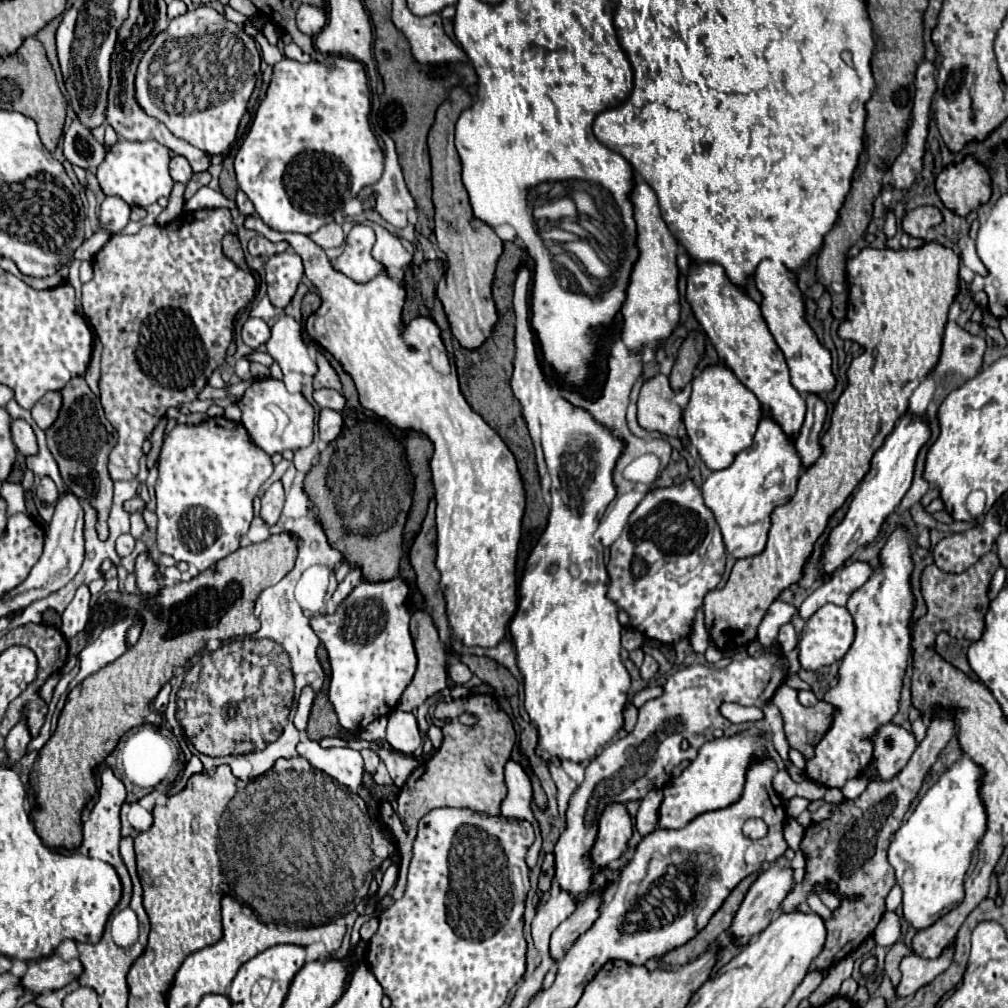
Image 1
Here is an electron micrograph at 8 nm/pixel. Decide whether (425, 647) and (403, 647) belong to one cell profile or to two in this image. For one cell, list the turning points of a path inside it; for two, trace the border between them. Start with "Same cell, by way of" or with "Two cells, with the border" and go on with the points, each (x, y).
Two cells, with the border (396, 709), (405, 688), (409, 686), (414, 678), (418, 662), (410, 633), (412, 613)

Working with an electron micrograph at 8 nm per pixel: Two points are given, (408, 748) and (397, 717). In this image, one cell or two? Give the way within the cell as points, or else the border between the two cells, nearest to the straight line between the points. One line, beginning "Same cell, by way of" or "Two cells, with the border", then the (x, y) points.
Same cell, by way of (402, 733)

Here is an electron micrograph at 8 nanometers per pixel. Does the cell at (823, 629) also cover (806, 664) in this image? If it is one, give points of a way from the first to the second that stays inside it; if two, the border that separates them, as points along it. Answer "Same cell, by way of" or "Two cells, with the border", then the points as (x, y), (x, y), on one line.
Same cell, by way of (821, 648)

